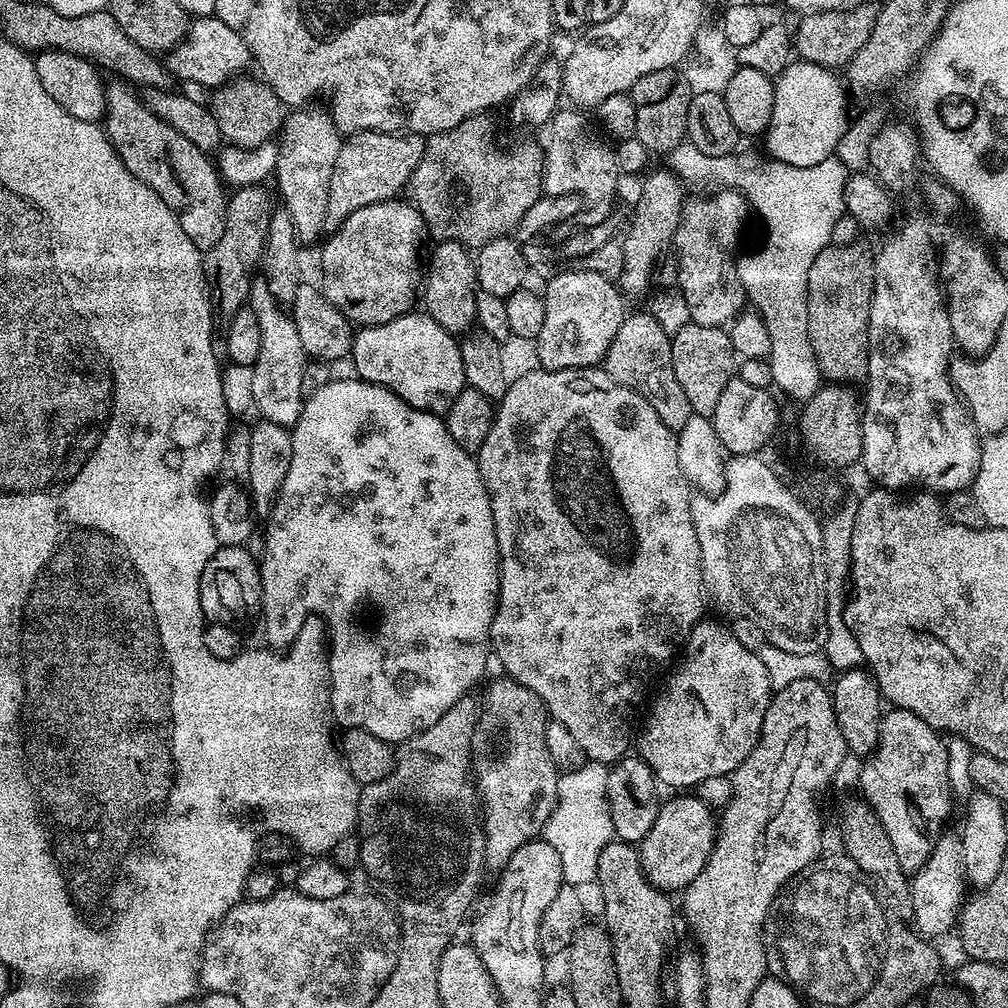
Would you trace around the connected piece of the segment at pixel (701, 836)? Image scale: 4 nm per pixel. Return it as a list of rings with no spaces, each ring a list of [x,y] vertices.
[[[676,794],[672,801],[661,803],[654,826],[638,845],[640,868],[644,876],[662,892],[679,893],[687,888],[702,870],[712,853],[712,841],[718,831],[713,809],[703,804],[695,794]]]

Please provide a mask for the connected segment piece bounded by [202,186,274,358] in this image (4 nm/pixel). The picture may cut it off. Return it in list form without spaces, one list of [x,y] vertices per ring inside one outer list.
[[[260,186],[235,189],[228,196],[226,226],[222,238],[213,248],[203,253],[204,277],[210,290],[210,314],[212,315],[212,345],[217,358],[226,353],[226,334],[230,322],[238,310],[245,307],[250,296],[250,279],[248,280],[248,260],[244,256],[261,255],[268,234],[268,220],[272,217],[274,206],[268,202],[265,189]]]

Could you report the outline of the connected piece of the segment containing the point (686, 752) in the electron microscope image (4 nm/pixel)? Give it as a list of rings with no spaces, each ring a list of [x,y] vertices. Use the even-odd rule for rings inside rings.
[[[701,618],[697,620],[696,625],[690,630],[688,639],[682,648],[682,655],[679,657],[680,665],[673,670],[668,676],[668,681],[664,684],[664,689],[656,696],[656,701],[652,704],[652,713],[648,716],[648,721],[644,724],[644,729],[638,732],[638,755],[640,759],[646,762],[646,766],[650,766],[650,770],[656,775],[657,781],[661,785],[664,784],[668,788],[676,788],[672,790],[692,790],[695,789],[704,778],[711,778],[715,775],[724,775],[731,777],[736,771],[736,767],[745,760],[750,754],[750,750],[754,748],[760,740],[760,731],[762,730],[762,718],[766,718],[766,710],[768,703],[773,698],[774,691],[771,686],[770,674],[767,668],[762,664],[762,658],[758,652],[746,650],[746,646],[742,646],[742,642],[738,642],[738,638],[734,638],[731,627],[727,623],[719,624],[716,620],[708,620],[709,618]]]

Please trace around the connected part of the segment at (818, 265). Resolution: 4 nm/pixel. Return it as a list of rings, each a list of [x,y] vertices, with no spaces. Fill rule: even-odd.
[[[860,242],[850,245],[831,243],[823,248],[818,258],[810,262],[810,278],[806,282],[806,322],[810,334],[810,346],[814,346],[821,377],[836,386],[863,385],[868,378],[868,327],[876,261],[873,249],[863,248],[862,244]]]

